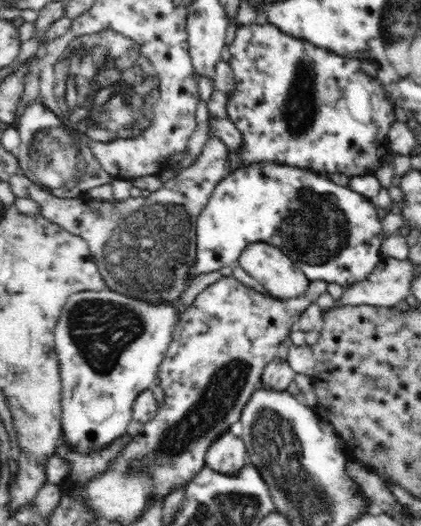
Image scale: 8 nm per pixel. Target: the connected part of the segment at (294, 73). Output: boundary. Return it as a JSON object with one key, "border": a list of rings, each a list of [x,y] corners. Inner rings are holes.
{"border":[[[257,22],[245,24],[236,29],[235,38],[230,44],[231,58],[228,60],[235,78],[235,91],[228,97],[227,114],[228,119],[235,125],[235,128],[241,133],[243,138],[243,149],[241,155],[229,152],[229,165],[231,168],[241,166],[242,164],[252,164],[259,162],[271,162],[276,164],[291,165],[301,169],[311,169],[319,174],[333,174],[340,172],[349,178],[354,176],[374,176],[377,169],[385,163],[385,155],[391,152],[388,144],[388,135],[391,125],[397,121],[395,118],[395,105],[391,96],[385,91],[385,88],[377,79],[369,77],[363,71],[363,61],[353,59],[352,57],[341,57],[331,51],[325,51],[308,41],[295,39],[280,29],[269,23]]]}

